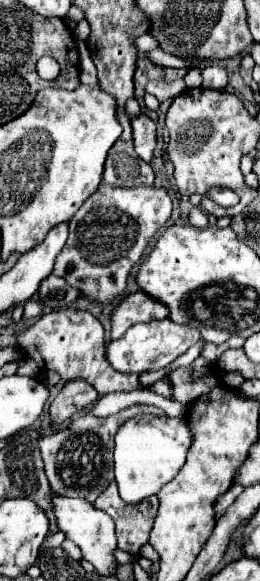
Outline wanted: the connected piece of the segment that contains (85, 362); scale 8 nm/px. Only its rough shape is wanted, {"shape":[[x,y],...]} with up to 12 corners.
{"shape":[[89,312],[43,315],[17,344],[63,380],[101,396],[141,388],[105,358],[105,330]]}

